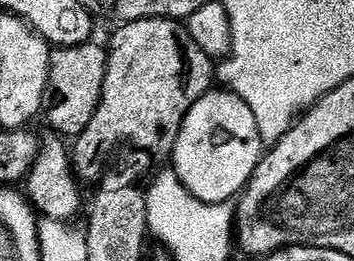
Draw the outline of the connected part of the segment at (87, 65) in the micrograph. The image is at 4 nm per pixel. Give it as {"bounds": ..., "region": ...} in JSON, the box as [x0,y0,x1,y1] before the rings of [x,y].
{"bounds":[43,41,107,137],"region":[[[96,41],[73,47],[57,47],[52,51],[43,110],[46,115],[48,111],[48,123],[52,126],[49,128],[53,132],[64,137],[75,137],[84,132],[86,125],[90,125],[90,117],[94,117],[102,97],[107,64],[107,50],[103,46],[100,48]]]}

